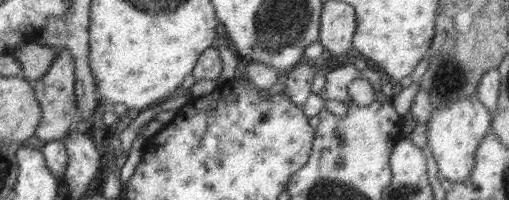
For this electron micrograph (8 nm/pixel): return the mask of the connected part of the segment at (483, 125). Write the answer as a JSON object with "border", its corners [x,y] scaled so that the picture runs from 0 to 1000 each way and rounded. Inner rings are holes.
{"border":[[[935,475],[923,490],[902,495],[892,515],[851,540],[845,595],[837,615],[839,635],[839,755],[853,780],[859,845],[866,865],[866,890],[874,885],[884,915],[914,910],[925,870],[929,815],[933,810],[935,740],[943,700],[963,655],[967,580],[957,535],[937,490]]]}

